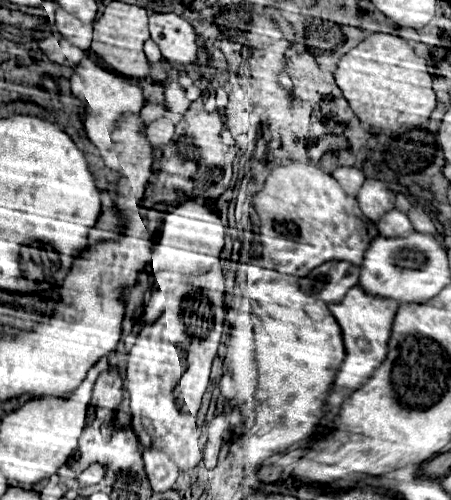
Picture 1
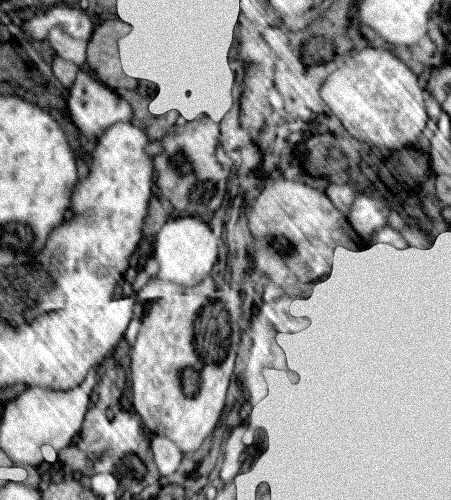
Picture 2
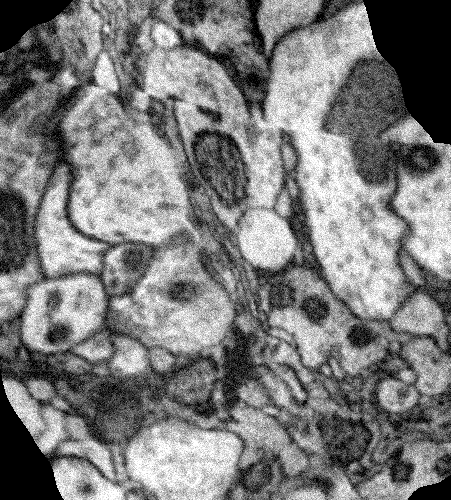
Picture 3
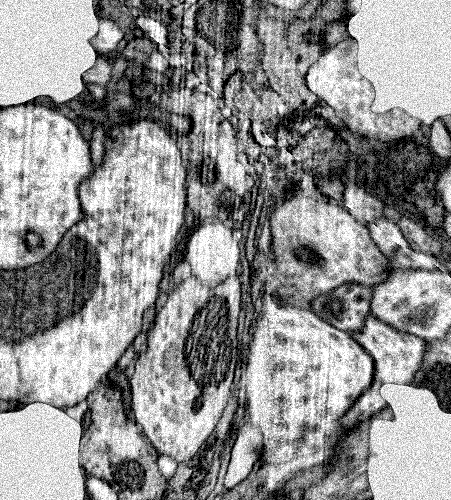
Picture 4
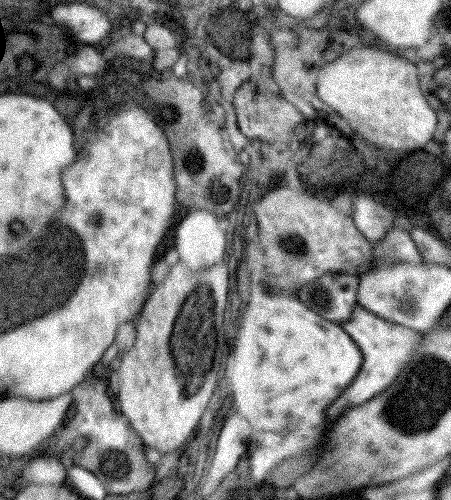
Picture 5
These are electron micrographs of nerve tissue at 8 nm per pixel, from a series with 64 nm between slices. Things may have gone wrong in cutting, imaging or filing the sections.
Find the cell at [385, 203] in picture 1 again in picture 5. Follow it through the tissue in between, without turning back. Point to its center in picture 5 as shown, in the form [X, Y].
[374, 220]

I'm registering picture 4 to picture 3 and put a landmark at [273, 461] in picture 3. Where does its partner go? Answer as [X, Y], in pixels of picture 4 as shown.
[294, 44]

